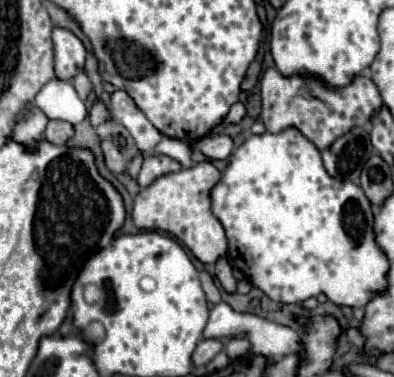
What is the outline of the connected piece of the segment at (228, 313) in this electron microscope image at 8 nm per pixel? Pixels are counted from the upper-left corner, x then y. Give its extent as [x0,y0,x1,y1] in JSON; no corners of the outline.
[203,302,303,356]

